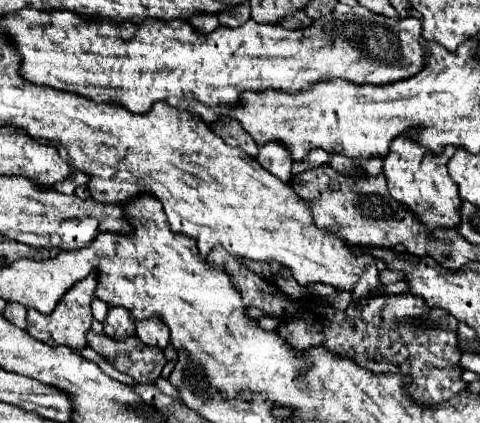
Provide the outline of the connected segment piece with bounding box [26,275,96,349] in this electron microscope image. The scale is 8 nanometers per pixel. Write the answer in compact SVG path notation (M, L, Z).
M88 275L82 281L74 283L66 293L64 299L60 299L60 303L56 305L56 309L52 311L52 315L40 315L38 311L28 309L28 327L26 331L48 345L68 345L74 349L80 349L86 345L86 331L90 329L92 323L92 311L90 311L90 301L94 297L94 289L96 289L96 275Z

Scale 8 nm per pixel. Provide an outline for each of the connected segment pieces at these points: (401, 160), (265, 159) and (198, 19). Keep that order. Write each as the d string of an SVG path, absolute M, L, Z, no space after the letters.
M394 139L390 145L390 153L384 157L384 175L390 187L390 195L410 207L420 221L428 229L436 227L456 227L460 223L460 205L462 199L456 191L456 183L448 177L446 161L456 153L456 147L446 147L440 155L432 155L420 143L412 143L412 139Z
M266 143L260 147L256 161L270 171L272 175L276 175L278 179L282 179L284 183L290 183L292 177L292 157L290 151L282 145L282 143Z
M200 13L200 15L194 15L190 17L190 23L200 29L202 33L208 33L208 31L214 31L220 23L218 23L218 17L216 15L208 15L208 13Z

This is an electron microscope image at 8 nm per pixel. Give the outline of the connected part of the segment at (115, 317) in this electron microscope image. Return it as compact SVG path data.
M110 307L108 317L104 321L104 333L114 339L124 339L136 333L136 321L122 307Z

